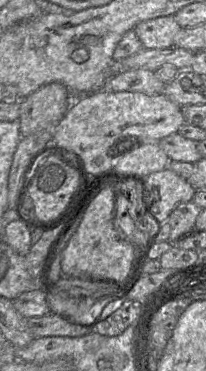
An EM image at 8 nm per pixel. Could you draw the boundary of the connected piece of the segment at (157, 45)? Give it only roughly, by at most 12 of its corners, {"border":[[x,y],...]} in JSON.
{"border":[[174,16],[133,29],[144,49],[174,46],[182,28]]}

